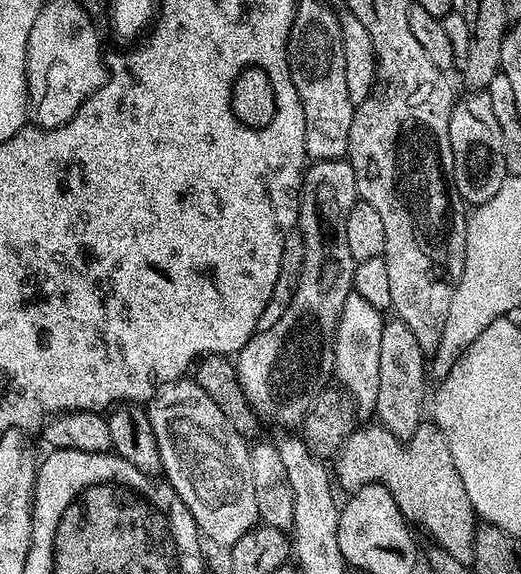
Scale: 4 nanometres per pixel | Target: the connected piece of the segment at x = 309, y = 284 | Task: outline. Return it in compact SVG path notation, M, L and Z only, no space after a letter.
M349 159L315 160L303 172L296 230L304 242L304 266L300 270L292 302L288 302L288 310L284 310L276 326L255 332L236 354L238 381L254 413L263 421L271 420L286 428L282 430L293 429L290 428L293 424L294 427L301 425L307 410L314 405L318 393L327 387L326 379L331 379L334 371L334 331L344 302L352 295L354 286L356 261L352 258L352 250L348 250L348 214L359 199L356 174Z

